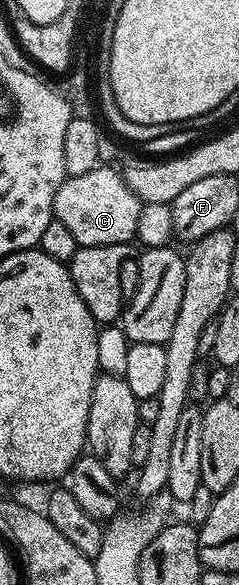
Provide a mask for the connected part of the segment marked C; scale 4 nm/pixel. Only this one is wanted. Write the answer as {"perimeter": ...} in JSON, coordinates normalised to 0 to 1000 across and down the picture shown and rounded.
{"perimeter":[[[414,282],[351,301],[285,301],[251,315],[226,344],[226,371],[318,403],[331,421],[544,417],[577,405],[569,383],[603,347],[536,321],[523,303],[473,282]]]}

